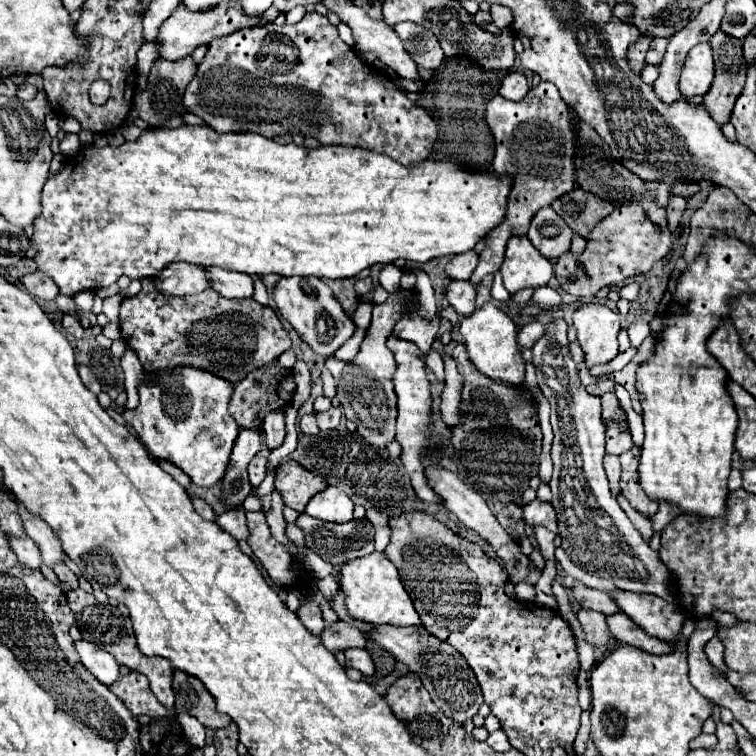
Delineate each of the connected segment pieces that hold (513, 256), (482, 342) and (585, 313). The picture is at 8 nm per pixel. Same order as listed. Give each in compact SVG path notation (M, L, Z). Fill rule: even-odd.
M514 236L508 240L506 258L500 272L504 276L504 288L510 294L516 294L522 288L538 288L548 284L554 268L526 236Z
M484 304L484 308L476 310L472 316L460 322L460 334L468 348L468 356L472 364L490 380L500 380L508 386L520 386L524 382L526 364L520 356L520 348L516 344L516 326L514 322L498 310L494 304Z
M586 304L576 308L574 326L578 332L578 344L584 350L586 368L594 368L596 364L606 364L618 354L618 334L620 334L620 314L602 306L602 304Z

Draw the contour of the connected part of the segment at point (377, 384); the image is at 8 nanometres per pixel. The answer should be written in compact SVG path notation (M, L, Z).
M400 290L396 294L390 294L390 298L384 304L374 306L372 322L366 330L366 338L352 360L344 362L334 356L326 360L326 368L332 372L336 380L336 398L340 400L346 418L356 422L358 434L368 444L374 444L376 448L386 446L390 440L394 440L394 432L396 432L396 394L392 384L396 364L392 352L386 346L386 340L390 338L394 324L408 312L410 300L406 298L412 298L412 292Z

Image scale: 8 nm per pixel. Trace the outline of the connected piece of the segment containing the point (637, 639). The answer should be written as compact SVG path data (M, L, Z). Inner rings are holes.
M622 612L608 616L606 622L608 622L608 628L610 628L610 636L616 638L618 642L646 650L650 654L668 654L672 650L670 646L664 646L660 640L650 638L646 632L636 628L636 624L628 622L628 616L624 616Z

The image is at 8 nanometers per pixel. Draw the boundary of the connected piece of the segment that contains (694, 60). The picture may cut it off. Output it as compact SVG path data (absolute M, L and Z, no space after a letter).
M708 42L698 44L688 52L688 60L684 62L680 74L680 92L684 96L704 96L714 78L714 60L712 48Z

